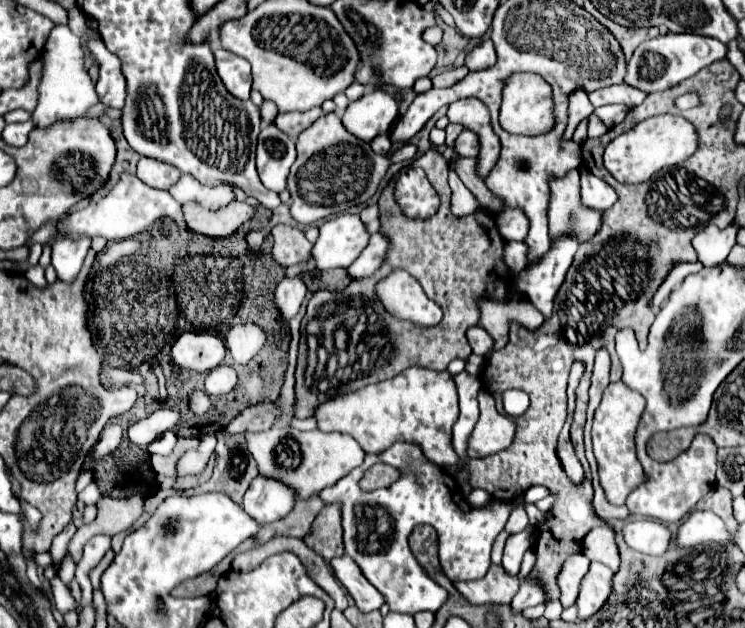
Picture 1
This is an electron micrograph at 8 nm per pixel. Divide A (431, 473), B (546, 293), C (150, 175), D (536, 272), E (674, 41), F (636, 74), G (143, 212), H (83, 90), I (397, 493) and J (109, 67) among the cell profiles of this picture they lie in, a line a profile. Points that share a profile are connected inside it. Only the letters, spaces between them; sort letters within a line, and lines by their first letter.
A I
B D
C
E F
G
H
J

